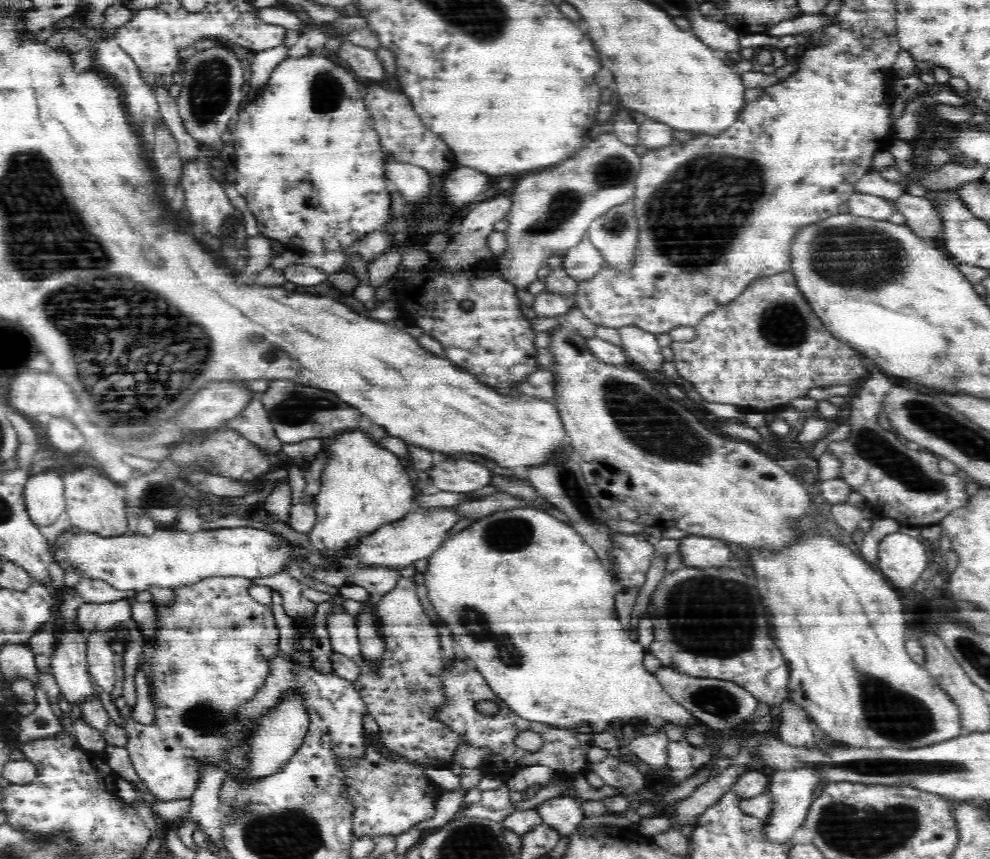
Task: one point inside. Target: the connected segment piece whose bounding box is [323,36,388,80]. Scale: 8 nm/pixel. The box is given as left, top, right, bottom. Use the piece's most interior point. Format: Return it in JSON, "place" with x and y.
{"place":[363,59]}

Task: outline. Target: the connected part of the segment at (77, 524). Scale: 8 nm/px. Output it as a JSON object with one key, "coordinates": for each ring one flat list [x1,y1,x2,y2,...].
{"coordinates":[[80,470,61,476,65,511,75,534,93,534,100,538,120,538,128,534,128,518,124,512,119,487,113,480,95,470]]}

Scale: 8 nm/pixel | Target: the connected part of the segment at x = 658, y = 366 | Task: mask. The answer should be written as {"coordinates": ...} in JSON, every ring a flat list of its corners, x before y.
{"coordinates":[[625,326,618,329,621,347,629,360,638,363,642,370,662,372,666,358,662,355,662,347,658,344,656,335,640,330,635,326]]}

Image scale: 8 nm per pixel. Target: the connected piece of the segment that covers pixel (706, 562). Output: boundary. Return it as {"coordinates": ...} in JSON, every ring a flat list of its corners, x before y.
{"coordinates":[[688,534,680,540,684,564,692,566,722,566,732,556,726,541,712,535]]}

